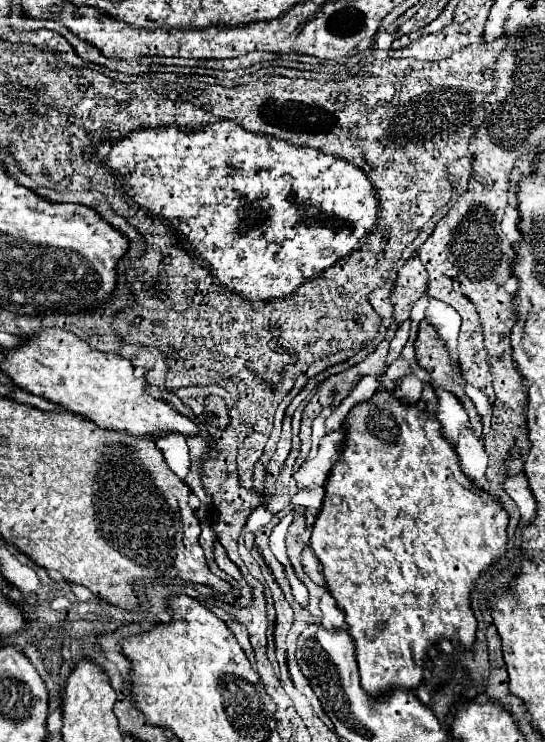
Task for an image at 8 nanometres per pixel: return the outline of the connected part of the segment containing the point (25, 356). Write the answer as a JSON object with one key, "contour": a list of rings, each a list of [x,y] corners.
{"contour":[[[45,328],[43,332],[27,338],[23,348],[9,350],[1,368],[19,388],[27,388],[31,394],[61,404],[105,428],[117,428],[139,438],[171,432],[179,432],[183,436],[201,434],[199,426],[191,418],[179,414],[165,400],[147,394],[147,380],[133,376],[131,362],[117,354],[93,350],[75,334],[59,328]]]}

